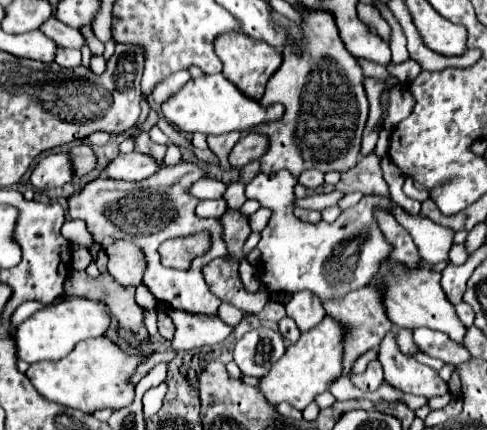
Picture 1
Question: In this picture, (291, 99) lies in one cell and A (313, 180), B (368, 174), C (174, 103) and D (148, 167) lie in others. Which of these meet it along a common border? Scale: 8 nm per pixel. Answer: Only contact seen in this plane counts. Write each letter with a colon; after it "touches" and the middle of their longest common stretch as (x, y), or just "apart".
A: touches (309, 169)
B: touches (351, 167)
C: touches (271, 119)
D: apart

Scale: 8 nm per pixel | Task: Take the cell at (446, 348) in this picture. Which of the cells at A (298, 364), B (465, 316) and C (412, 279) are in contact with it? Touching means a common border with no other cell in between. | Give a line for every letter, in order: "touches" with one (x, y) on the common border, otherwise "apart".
A: apart
B: apart
C: touches (439, 331)

